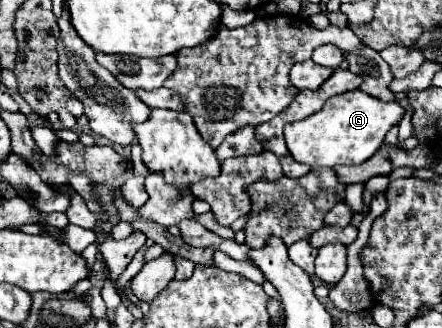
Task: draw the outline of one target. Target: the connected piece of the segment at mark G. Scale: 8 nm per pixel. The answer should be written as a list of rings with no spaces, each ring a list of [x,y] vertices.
[[[355,89],[351,93],[331,97],[321,111],[315,115],[289,123],[285,127],[287,149],[291,151],[297,163],[317,167],[337,167],[337,165],[359,165],[367,161],[383,143],[385,133],[397,125],[403,117],[405,109],[397,101],[377,101]]]

